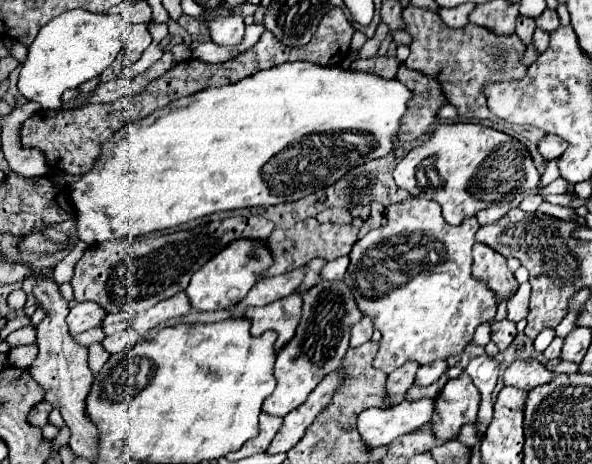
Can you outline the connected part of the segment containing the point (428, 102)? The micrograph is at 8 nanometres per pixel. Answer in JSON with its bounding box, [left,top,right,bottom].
[397,64,447,142]

